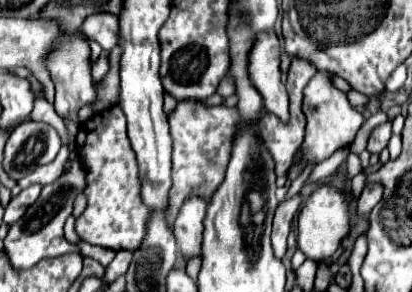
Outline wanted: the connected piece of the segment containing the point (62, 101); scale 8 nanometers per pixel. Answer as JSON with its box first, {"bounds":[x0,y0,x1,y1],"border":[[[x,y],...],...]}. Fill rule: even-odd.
{"bounds":[45,35,95,121],"border":[[[67,35],[55,49],[45,57],[45,65],[49,69],[51,81],[55,83],[55,111],[61,117],[71,117],[77,121],[79,105],[87,101],[95,101],[95,89],[91,81],[91,47],[87,37],[83,35]]]}

